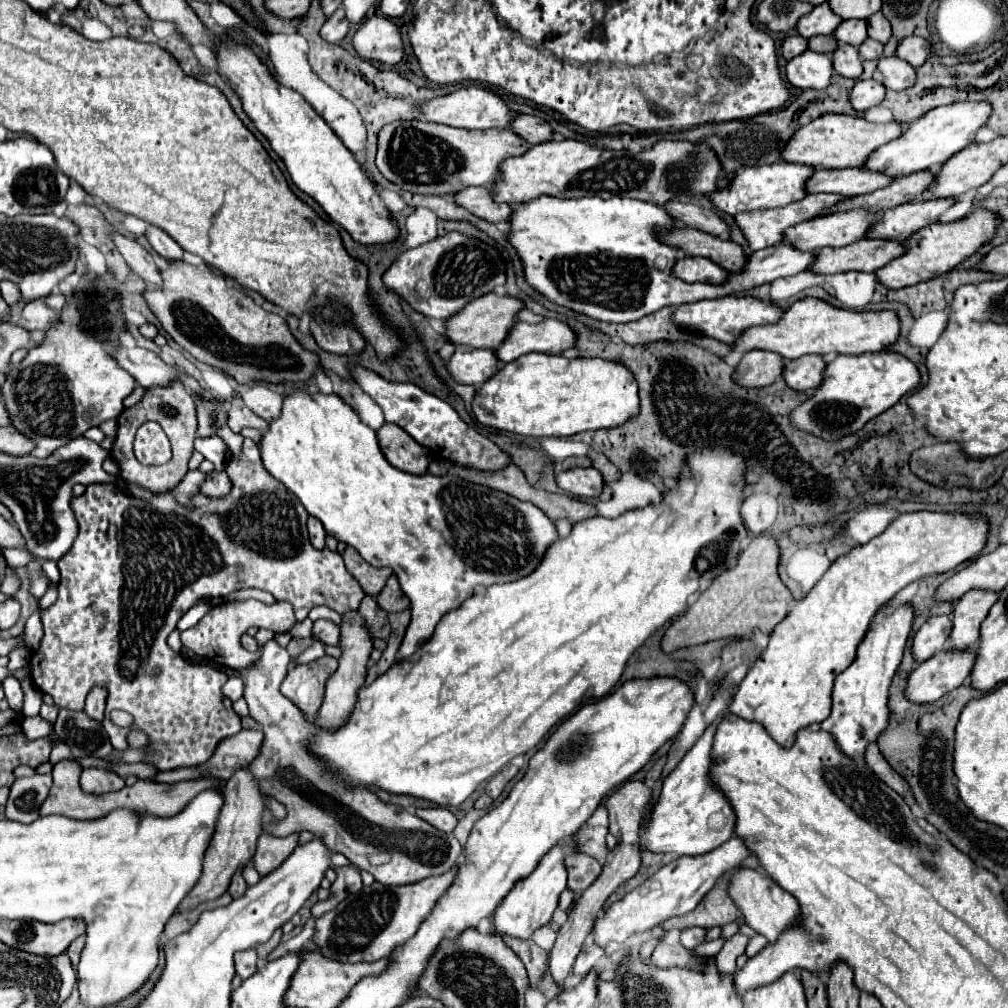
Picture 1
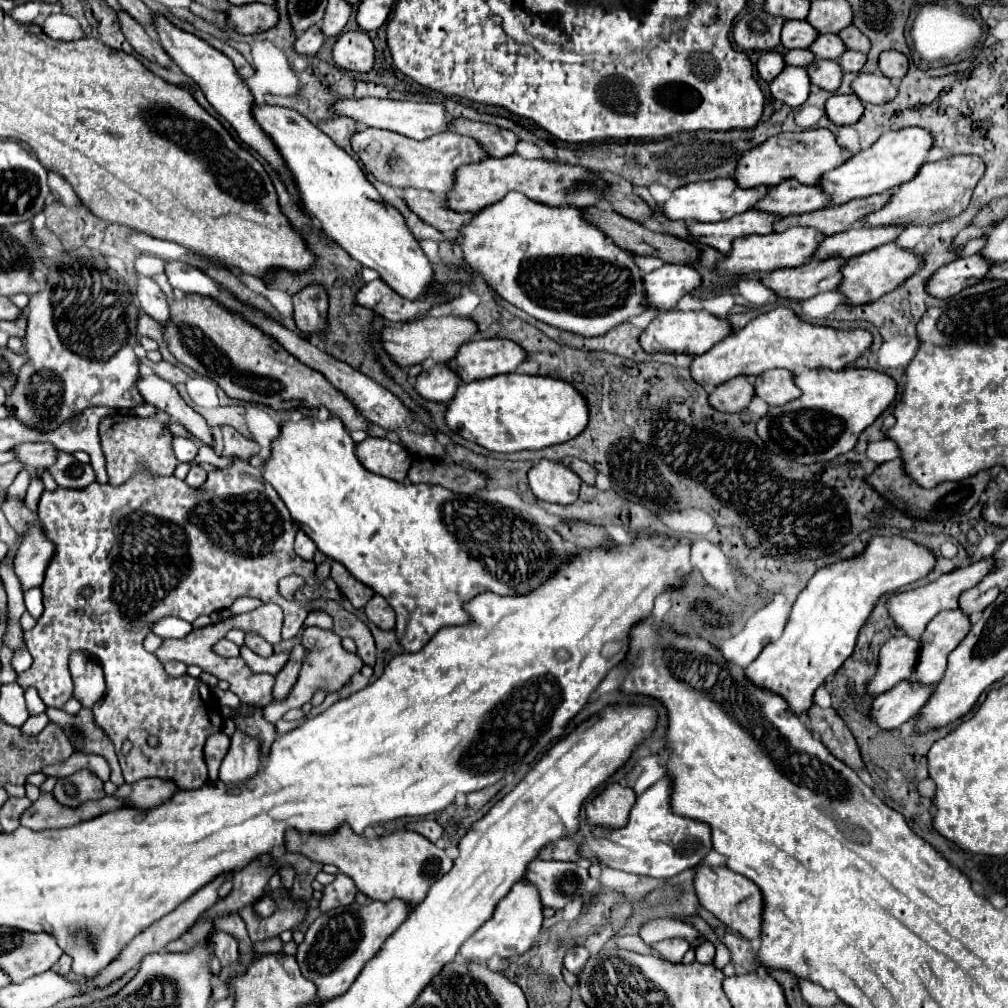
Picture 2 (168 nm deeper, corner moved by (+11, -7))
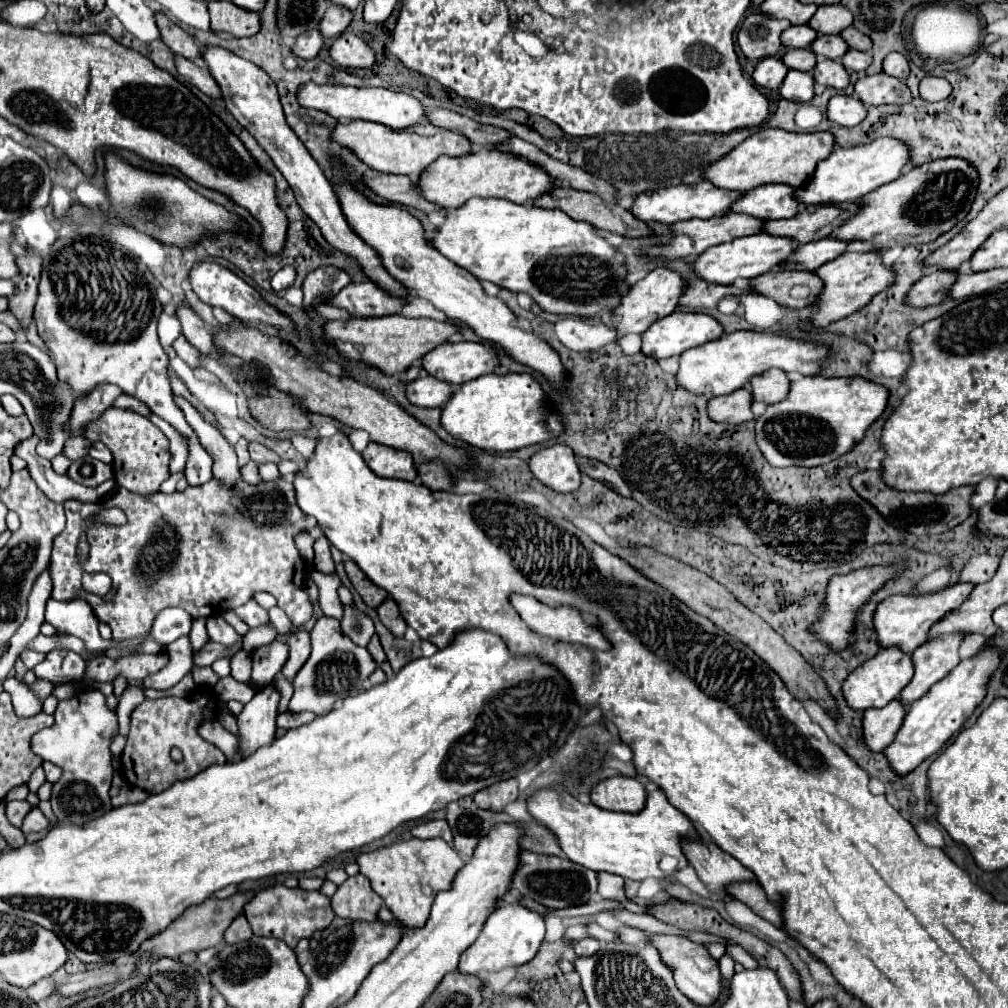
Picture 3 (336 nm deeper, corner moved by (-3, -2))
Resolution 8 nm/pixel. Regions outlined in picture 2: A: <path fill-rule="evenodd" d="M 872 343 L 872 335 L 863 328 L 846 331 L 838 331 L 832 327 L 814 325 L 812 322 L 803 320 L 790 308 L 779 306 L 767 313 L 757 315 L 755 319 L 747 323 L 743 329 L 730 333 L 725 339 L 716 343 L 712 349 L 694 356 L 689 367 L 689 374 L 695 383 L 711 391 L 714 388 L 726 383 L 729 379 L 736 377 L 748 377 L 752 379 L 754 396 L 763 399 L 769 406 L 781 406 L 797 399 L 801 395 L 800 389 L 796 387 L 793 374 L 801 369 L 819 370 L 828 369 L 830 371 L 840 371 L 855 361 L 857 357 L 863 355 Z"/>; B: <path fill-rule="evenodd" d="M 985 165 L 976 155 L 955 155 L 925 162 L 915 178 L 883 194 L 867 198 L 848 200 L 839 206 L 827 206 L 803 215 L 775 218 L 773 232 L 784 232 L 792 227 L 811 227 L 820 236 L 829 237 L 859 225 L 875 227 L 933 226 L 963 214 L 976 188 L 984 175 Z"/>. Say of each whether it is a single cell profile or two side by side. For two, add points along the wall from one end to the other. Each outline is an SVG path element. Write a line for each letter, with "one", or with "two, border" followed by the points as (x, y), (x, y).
A: two, border (793, 373), (784, 368), (771, 368), (757, 374), (752, 379)
B: two, border (892, 191), (886, 202), (877, 210), (867, 214), (860, 221), (861, 224)

